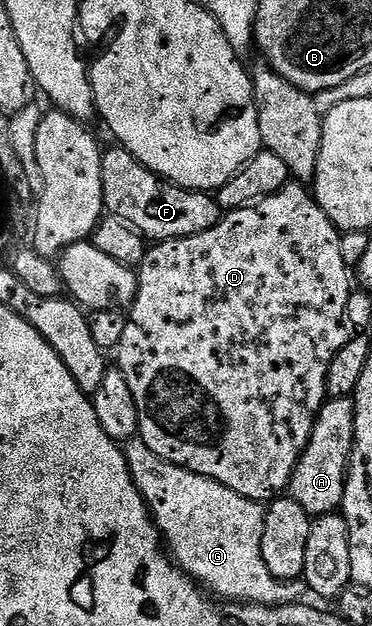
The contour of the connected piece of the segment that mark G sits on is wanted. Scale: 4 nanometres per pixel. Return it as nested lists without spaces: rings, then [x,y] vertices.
[[[142,438],[130,440],[126,444],[125,454],[133,481],[143,494],[151,516],[155,518],[155,524],[159,527],[159,533],[163,536],[172,560],[212,596],[223,601],[254,601],[267,607],[298,603],[304,598],[305,587],[302,582],[293,579],[275,580],[273,573],[269,573],[269,565],[265,565],[265,557],[261,557],[261,537],[267,520],[267,512],[262,502],[246,499],[244,495],[233,493],[233,489],[209,477],[186,471],[183,467],[157,457],[157,453],[153,453],[153,449],[149,449],[149,445],[145,445]]]

